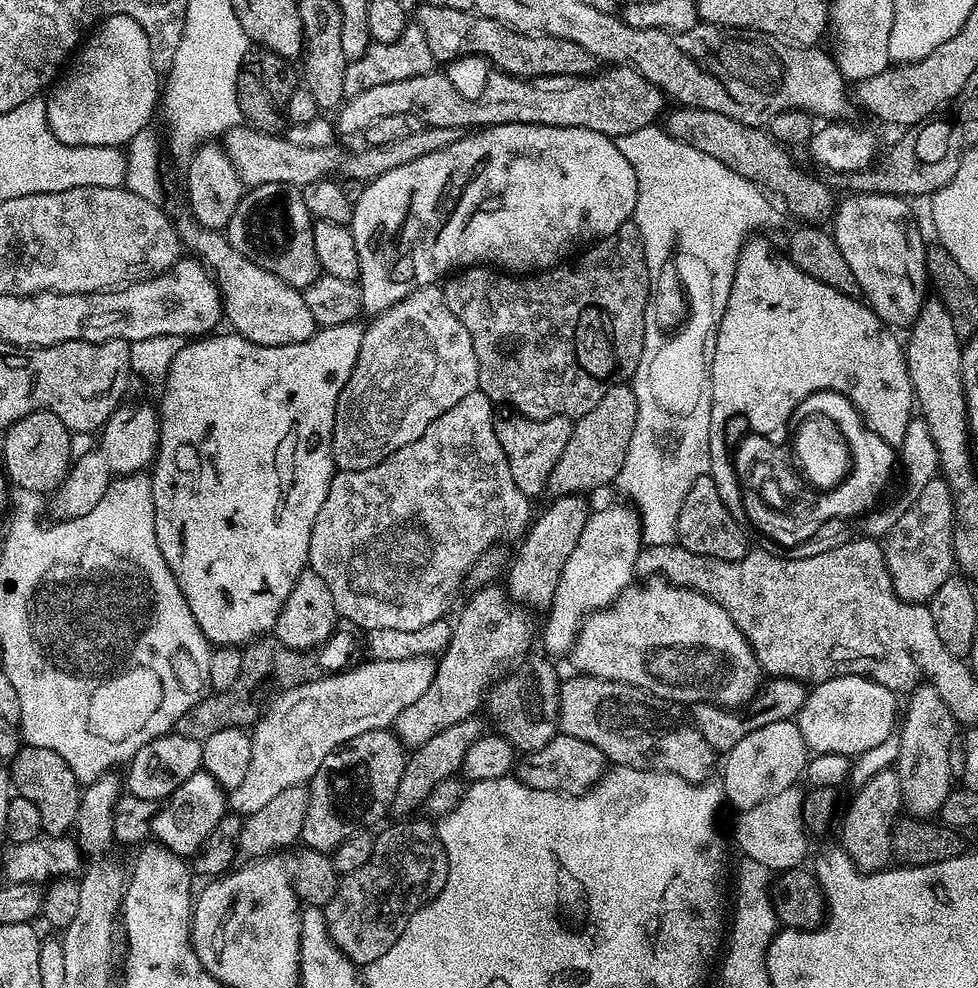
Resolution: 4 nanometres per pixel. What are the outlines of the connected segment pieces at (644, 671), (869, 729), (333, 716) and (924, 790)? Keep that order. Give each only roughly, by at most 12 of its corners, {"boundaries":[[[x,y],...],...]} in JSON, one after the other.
{"boundaries":[[[664,578],[590,612],[585,676],[736,710],[754,650],[709,596]],[[869,676],[809,691],[813,753],[855,758],[897,731],[897,693]],[[430,656],[277,691],[226,796],[245,817],[426,694]],[[911,689],[898,728],[904,808],[932,818],[954,790],[958,722]]]}

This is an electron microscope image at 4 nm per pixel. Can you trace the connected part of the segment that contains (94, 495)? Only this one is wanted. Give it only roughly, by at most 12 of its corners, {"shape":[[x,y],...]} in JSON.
{"shape":[[155,407],[116,409],[100,445],[54,493],[57,517],[90,514],[114,478],[156,459]]}

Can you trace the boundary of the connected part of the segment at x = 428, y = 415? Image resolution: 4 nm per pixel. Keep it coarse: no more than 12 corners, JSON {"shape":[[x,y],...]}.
{"shape":[[444,289],[364,328],[338,394],[332,463],[410,446],[477,391]]}

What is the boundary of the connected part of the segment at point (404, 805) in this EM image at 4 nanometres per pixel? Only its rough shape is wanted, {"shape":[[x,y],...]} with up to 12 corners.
{"shape":[[471,716],[439,731],[405,761],[392,803],[423,807],[483,735]]}

